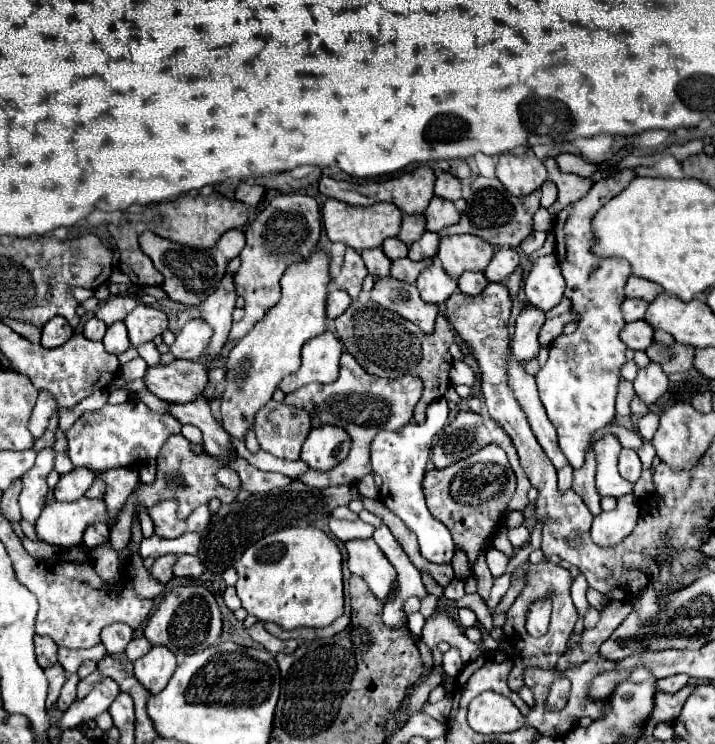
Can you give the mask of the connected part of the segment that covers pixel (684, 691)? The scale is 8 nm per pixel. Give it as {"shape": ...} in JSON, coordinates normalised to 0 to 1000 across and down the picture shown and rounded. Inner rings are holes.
{"shape":[[[961,919],[958,925],[952,925],[952,927],[944,930],[944,933],[927,933],[927,930],[919,927],[919,933],[916,933],[913,965],[910,965],[910,978],[919,976],[922,970],[941,970],[941,968],[950,962],[958,941],[964,938],[964,933],[966,933],[969,927],[972,927],[969,919]]]}

